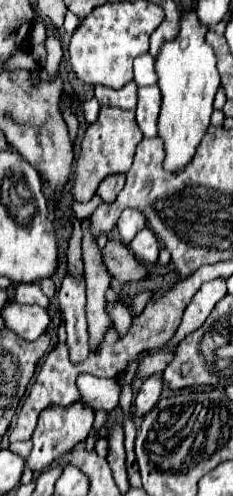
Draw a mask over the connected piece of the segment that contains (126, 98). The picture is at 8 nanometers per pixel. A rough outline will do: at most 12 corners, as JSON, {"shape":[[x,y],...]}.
{"shape":[[136,83],[120,89],[96,87],[100,105],[134,109]]}

